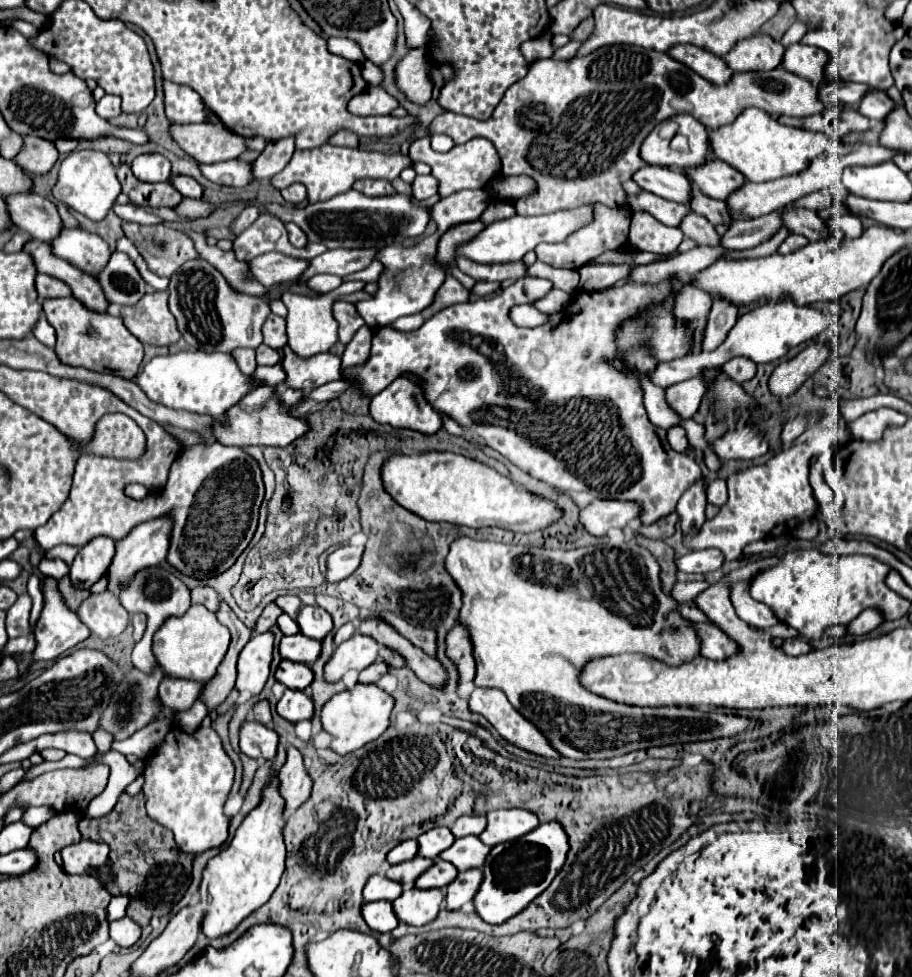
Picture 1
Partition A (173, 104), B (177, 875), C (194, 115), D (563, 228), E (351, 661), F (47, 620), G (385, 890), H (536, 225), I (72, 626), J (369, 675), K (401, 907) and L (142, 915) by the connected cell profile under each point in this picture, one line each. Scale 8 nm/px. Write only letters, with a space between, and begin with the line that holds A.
A C
B L
D H
E
F I
G
J
K

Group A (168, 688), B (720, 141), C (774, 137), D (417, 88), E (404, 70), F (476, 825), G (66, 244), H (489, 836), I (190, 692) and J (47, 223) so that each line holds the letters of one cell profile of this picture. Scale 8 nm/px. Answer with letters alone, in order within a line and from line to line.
A I
B C
D E
F
G
H
J

